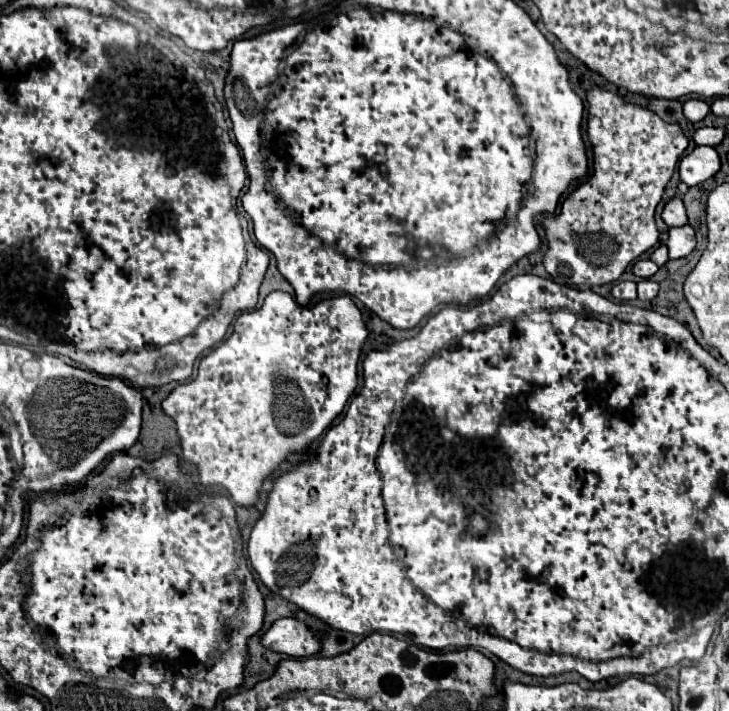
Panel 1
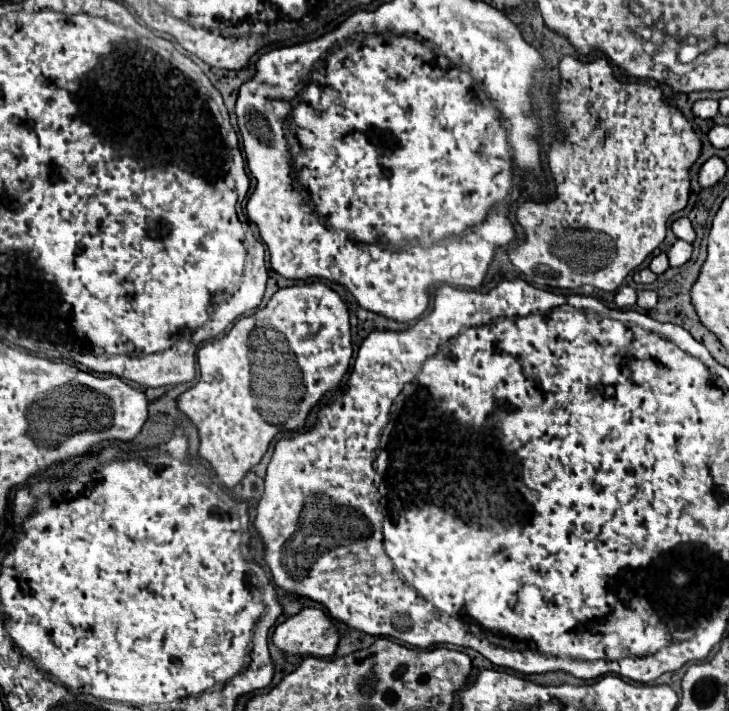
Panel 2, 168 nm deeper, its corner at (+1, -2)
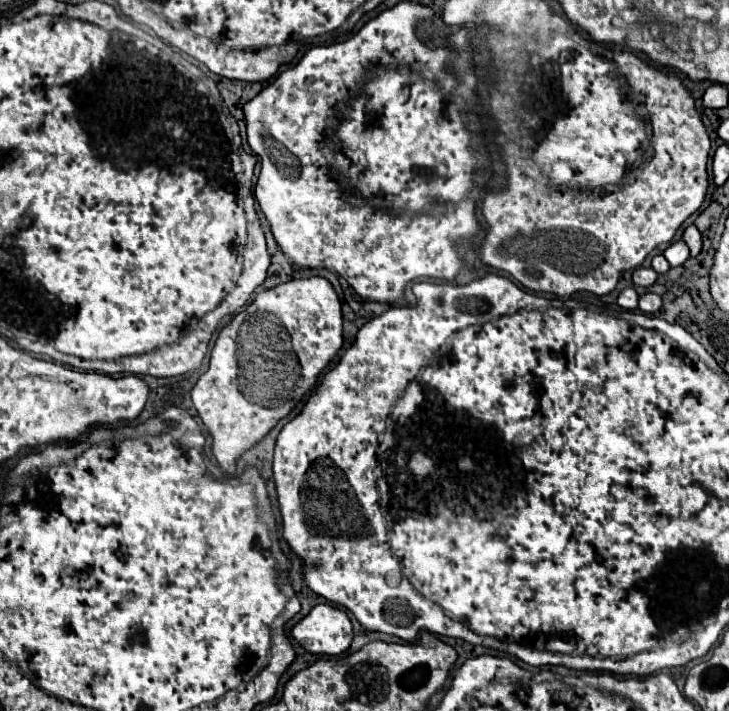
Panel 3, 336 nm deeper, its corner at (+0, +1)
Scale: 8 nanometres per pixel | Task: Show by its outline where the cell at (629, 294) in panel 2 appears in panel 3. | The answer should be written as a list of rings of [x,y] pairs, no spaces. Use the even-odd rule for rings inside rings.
[[[633,287],[623,289],[623,291],[619,293],[619,299],[617,299],[617,303],[619,303],[623,309],[627,309],[627,311],[635,311],[635,309],[637,309],[637,301],[639,301],[639,295],[637,295],[637,291],[635,291]]]

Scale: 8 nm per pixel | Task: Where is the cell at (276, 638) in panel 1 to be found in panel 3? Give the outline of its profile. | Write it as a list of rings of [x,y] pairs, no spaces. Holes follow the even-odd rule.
[[[321,603],[291,629],[291,635],[311,653],[339,655],[349,649],[353,627],[345,611]]]

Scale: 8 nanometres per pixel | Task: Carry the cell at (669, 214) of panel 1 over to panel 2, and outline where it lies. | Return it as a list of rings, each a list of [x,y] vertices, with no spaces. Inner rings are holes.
[[[684,216],[684,218],[678,218],[678,220],[672,222],[672,232],[676,234],[676,238],[694,242],[694,230],[692,230],[692,224],[690,224],[690,220],[688,220],[686,216]]]

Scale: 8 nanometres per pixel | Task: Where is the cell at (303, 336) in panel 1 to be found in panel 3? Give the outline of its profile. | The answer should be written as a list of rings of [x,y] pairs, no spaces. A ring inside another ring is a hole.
[[[323,277],[291,279],[271,287],[255,297],[253,303],[237,313],[221,331],[211,351],[209,369],[201,375],[191,391],[193,405],[213,435],[213,455],[227,473],[235,473],[237,457],[265,437],[277,421],[301,401],[301,397],[315,385],[319,373],[335,357],[343,345],[343,317],[341,301],[331,283]]]

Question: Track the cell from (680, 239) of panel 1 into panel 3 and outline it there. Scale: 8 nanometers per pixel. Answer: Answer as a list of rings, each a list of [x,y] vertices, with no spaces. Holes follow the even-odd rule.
[[[677,241],[677,243],[669,245],[663,255],[665,255],[665,259],[669,261],[671,267],[679,267],[689,259],[689,247],[685,245],[685,241]]]

